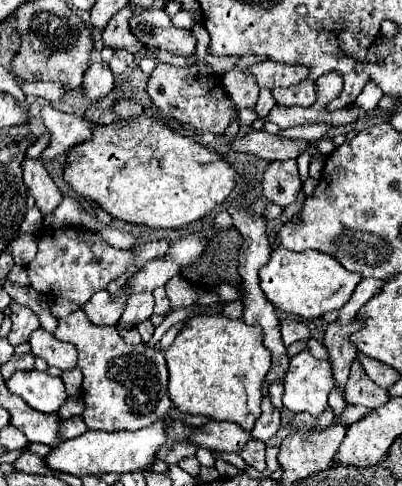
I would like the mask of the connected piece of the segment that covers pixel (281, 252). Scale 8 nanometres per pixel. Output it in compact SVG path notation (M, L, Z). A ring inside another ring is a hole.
M282 246L274 248L270 260L260 268L260 288L264 290L268 302L272 302L276 310L300 320L314 320L332 310L340 310L350 300L360 280L360 274L344 270L340 262L328 258L326 254L314 250L290 252Z

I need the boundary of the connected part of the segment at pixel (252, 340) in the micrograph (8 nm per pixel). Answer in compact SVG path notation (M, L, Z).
M222 314L214 316L194 316L180 330L172 346L164 352L168 364L168 396L172 404L192 416L208 416L212 420L230 420L242 430L252 432L254 422L260 418L262 384L270 370L270 352L262 344L262 330L258 326L248 326L242 318L230 320Z

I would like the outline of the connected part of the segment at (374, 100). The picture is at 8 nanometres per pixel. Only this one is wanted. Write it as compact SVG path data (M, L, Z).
M368 82L368 86L362 90L362 94L356 98L356 104L354 106L358 106L360 110L374 110L376 106L378 106L378 102L380 102L380 98L382 98L384 94L380 94L380 90L378 90L378 86L376 84L372 84L372 82Z

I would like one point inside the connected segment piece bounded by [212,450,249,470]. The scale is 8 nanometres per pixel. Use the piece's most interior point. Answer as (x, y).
(233, 458)

